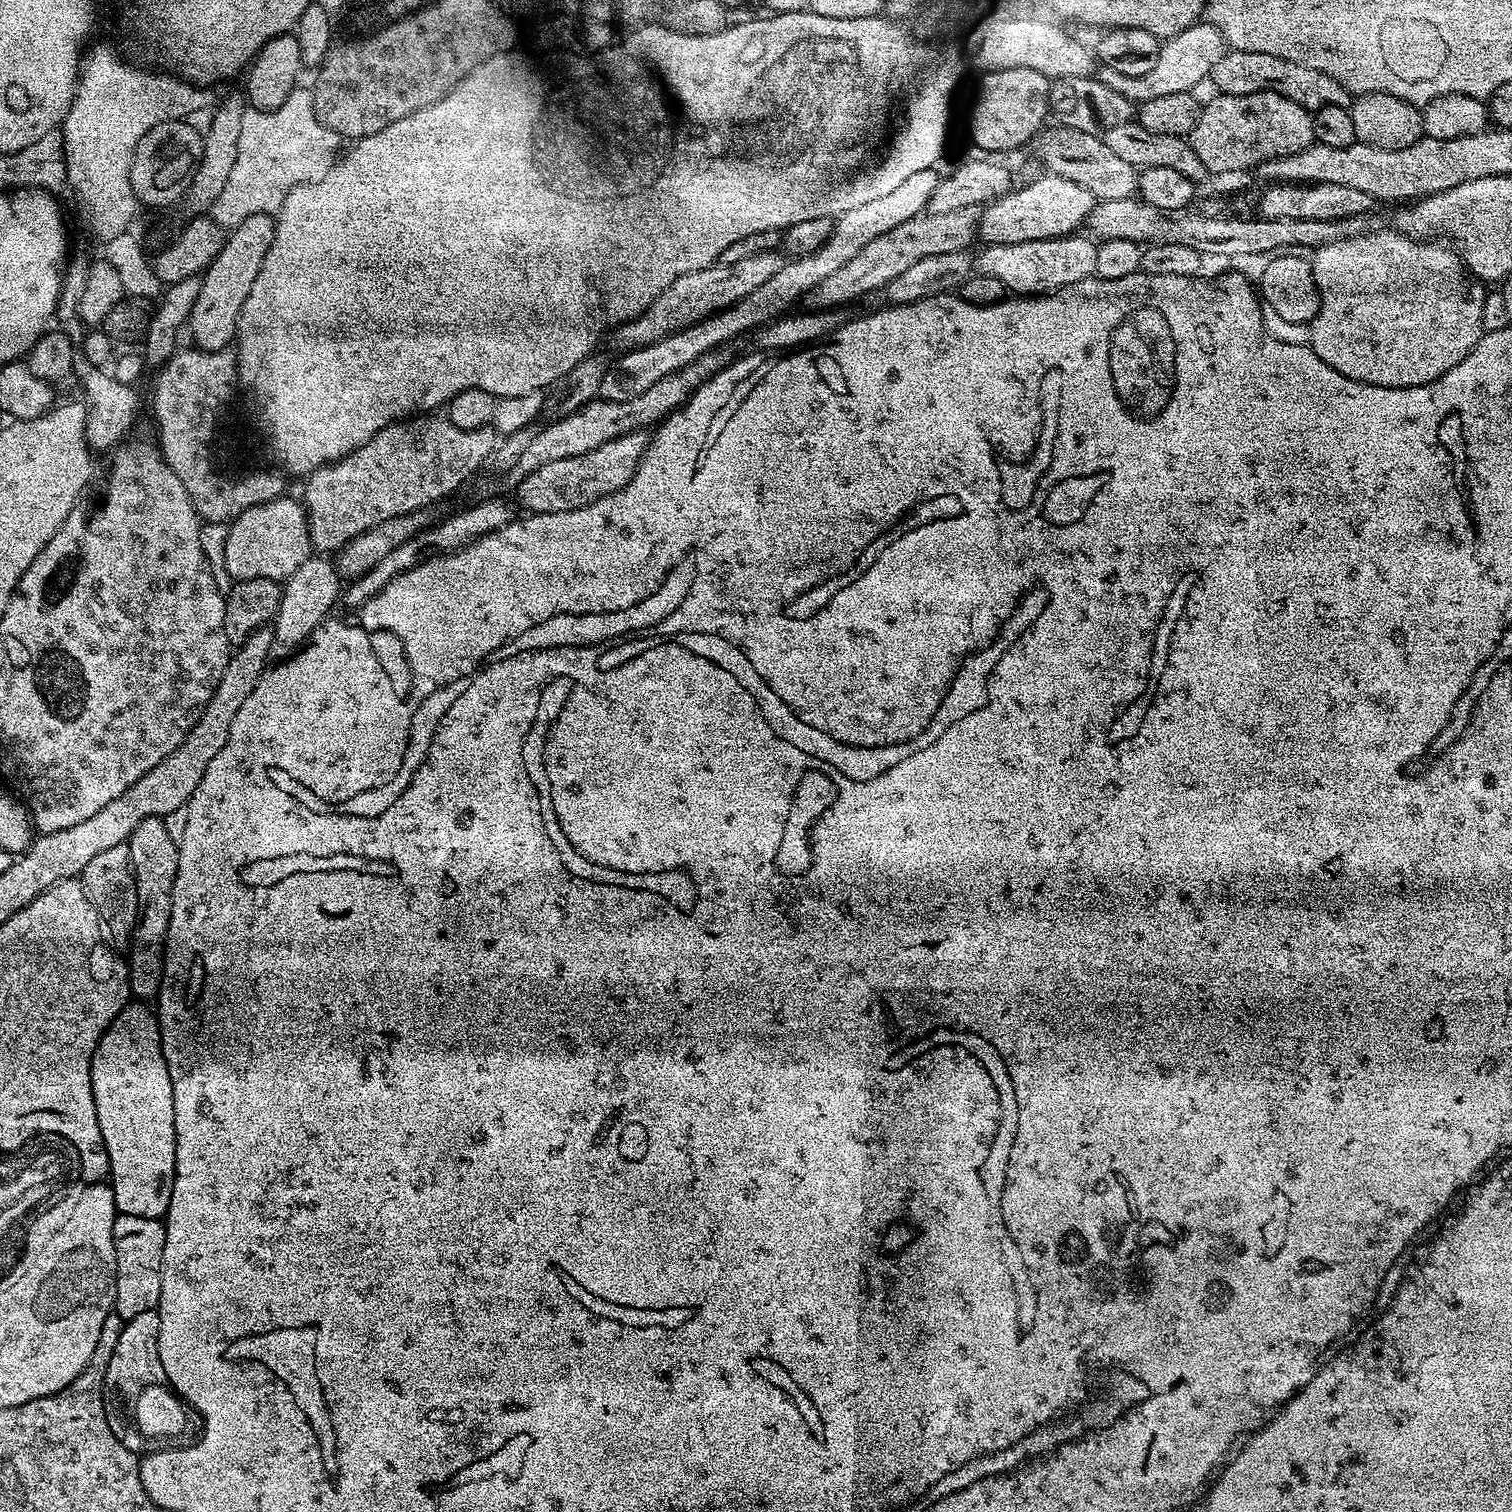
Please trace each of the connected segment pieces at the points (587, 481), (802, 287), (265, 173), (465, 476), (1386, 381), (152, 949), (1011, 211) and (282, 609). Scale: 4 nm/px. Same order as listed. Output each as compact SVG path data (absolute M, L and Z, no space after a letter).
M647 431L631 432L598 446L598 450L590 450L590 454L578 454L578 458L561 458L558 462L538 466L530 478L516 487L515 499L520 499L525 513L538 516L582 510L628 485L648 449L649 439Z
M828 239L816 253L800 259L789 259L784 268L778 274L774 274L774 278L770 278L770 282L758 286L754 294L746 294L746 298L742 298L725 312L717 312L715 316L709 316L708 319L692 327L675 332L674 335L667 336L658 343L625 351L616 361L613 359L602 378L599 399L630 402L630 398L638 398L638 394L643 394L649 386L654 386L654 382L666 378L666 374L674 374L674 370L682 370L682 366L690 366L694 358L702 358L702 354L727 345L732 342L728 340L750 331L751 328L763 329L765 324L771 324L773 320L781 319L785 314L791 313L792 303L796 299L797 303L820 283L826 282L830 274L842 270L842 266L846 266L853 258L855 257L852 255L852 240Z
M298 86L292 90L282 106L272 112L245 109L238 137L237 161L234 162L233 172L226 180L225 189L218 194L214 206L210 209L211 219L221 227L236 227L254 214L275 215L280 211L290 190L326 175L339 159L344 138L320 123L313 108L315 95L309 87L304 87Z
M416 414L388 424L358 450L308 473L308 485L304 488L302 503L308 514L308 533L312 539L312 547L317 553L339 553L346 542L382 522L407 512L427 509L427 504L458 491L487 460L493 459L498 448L498 433L495 428L487 426L462 430L443 415L436 415L440 414Z
M1373 230L1363 236L1330 242L1311 253L1314 282L1317 283L1317 290L1320 291L1320 309L1310 323L1312 329L1310 347L1314 350L1314 354L1318 354L1318 358L1322 358L1322 362L1326 362L1326 366L1334 366L1338 374L1351 380L1383 388L1413 388L1442 378L1446 370L1454 370L1454 366L1458 366L1458 362L1462 362L1466 354L1470 354L1470 350L1474 350L1474 346L1485 333L1482 326L1482 302L1486 288L1481 281L1469 275L1463 259L1451 247L1440 242L1429 242L1427 239L1412 239L1397 230L1389 231Z
M146 818L134 826L127 842L130 850L132 873L138 894L138 918L130 937L132 953L126 956L128 966L128 991L137 1001L159 997L160 983L164 977L164 942L168 938L174 878L178 874L179 847L170 838L163 819Z
M1044 174L1041 180L1036 180L1026 188L1013 190L1007 196L989 205L978 220L978 236L985 245L1017 244L1018 242L1034 242L1035 240L1053 240L1059 236L1073 235L1077 230L1083 229L1088 223L1088 215L1098 203L1091 191L1084 189L1076 182L1067 181L1066 178Z
M316 554L302 562L302 566L298 566L298 570L294 570L294 574L282 584L280 605L274 621L276 644L303 645L311 637L312 631L329 619L331 612L328 611L335 606L336 600L338 604L341 596L342 577L331 559Z

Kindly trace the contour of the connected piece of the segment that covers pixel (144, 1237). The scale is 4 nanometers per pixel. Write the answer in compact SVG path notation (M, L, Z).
M117 1215L112 1231L116 1247L116 1302L114 1310L125 1322L138 1318L138 1314L153 1311L162 1294L162 1258L166 1234L160 1220Z

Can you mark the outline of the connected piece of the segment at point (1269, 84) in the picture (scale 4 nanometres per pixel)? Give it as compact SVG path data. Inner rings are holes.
M1227 51L1214 68L1210 77L1211 83L1220 87L1225 96L1245 96L1259 92L1282 94L1282 98L1290 98L1290 102L1298 102L1305 110L1315 114L1325 106L1342 106L1351 109L1354 99L1338 78L1330 78L1330 74L1322 74L1322 70L1314 70L1314 66L1302 66L1302 62L1290 62L1286 58L1278 58L1274 54L1258 54L1257 52Z

